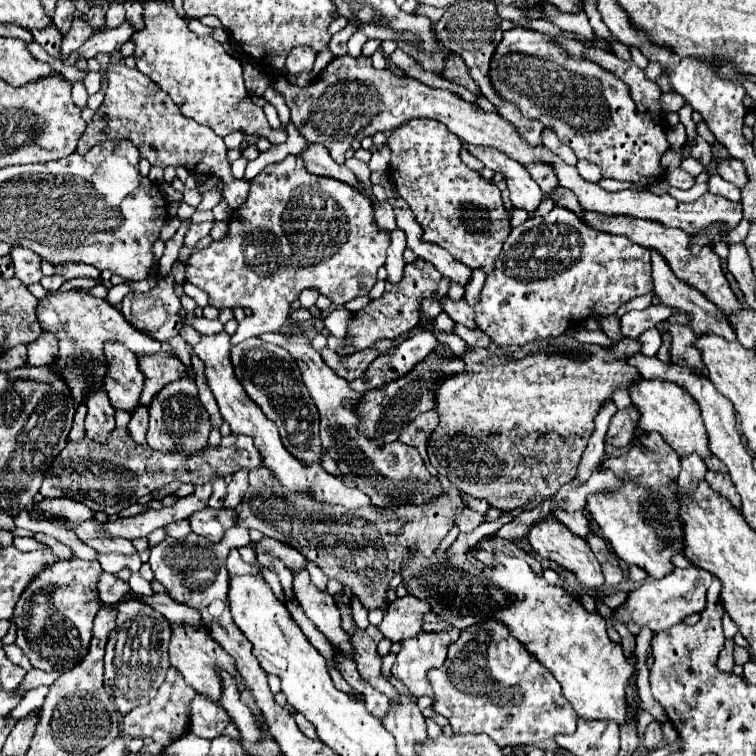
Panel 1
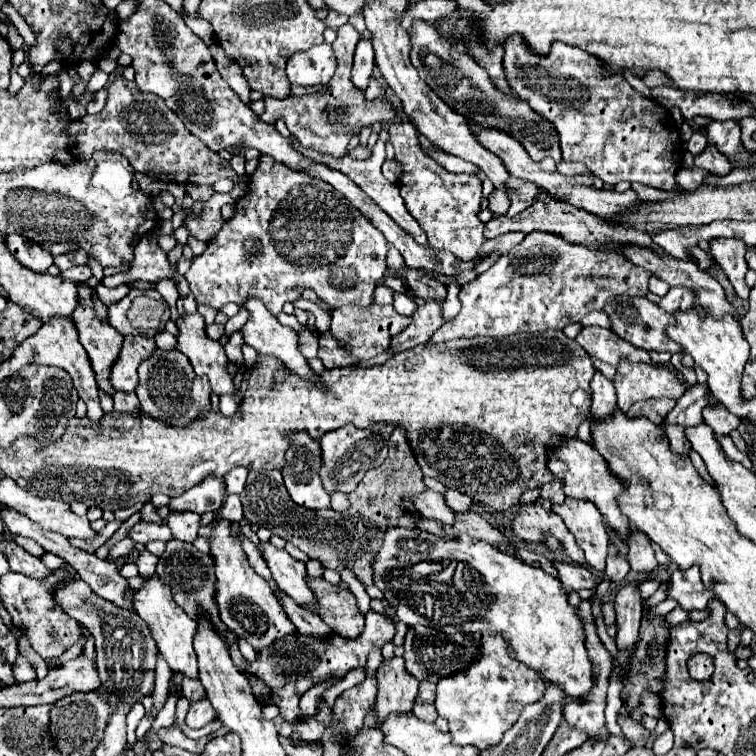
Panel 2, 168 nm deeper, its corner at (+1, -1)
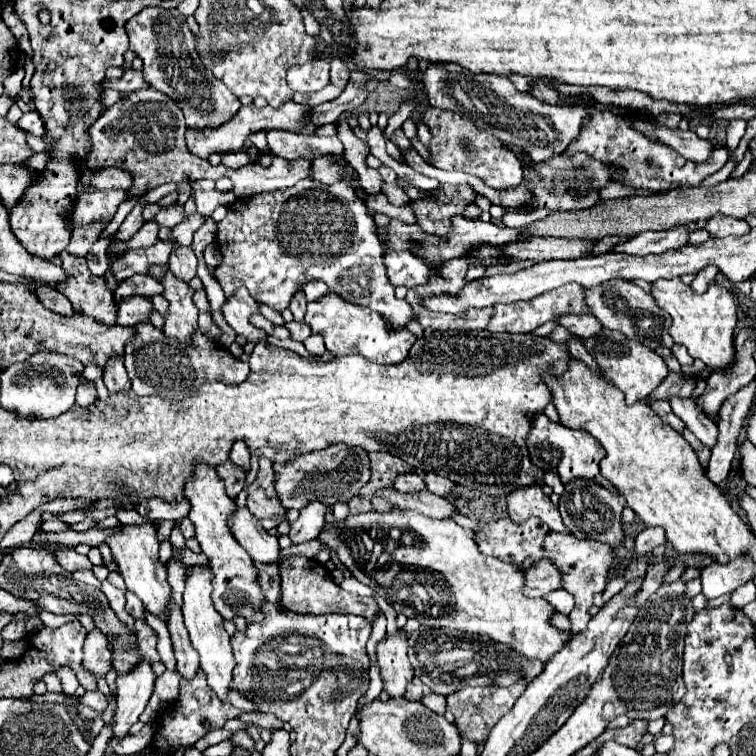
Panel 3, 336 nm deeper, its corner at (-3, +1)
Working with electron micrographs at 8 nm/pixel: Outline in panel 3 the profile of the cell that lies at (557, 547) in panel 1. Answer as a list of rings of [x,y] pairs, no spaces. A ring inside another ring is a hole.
[[[541,484],[515,488],[507,494],[507,512],[513,522],[525,522],[525,518],[541,518],[553,532],[567,532],[557,506],[543,494]]]

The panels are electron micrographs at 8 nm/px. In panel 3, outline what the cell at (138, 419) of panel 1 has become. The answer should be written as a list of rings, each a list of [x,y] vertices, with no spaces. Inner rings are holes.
[[[111,358],[105,366],[103,366],[103,382],[107,386],[109,392],[117,392],[117,390],[131,390],[131,382],[125,374],[125,366],[121,358]]]

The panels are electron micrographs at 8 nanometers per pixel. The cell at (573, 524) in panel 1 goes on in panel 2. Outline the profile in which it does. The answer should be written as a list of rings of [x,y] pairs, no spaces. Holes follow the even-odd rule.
[[[567,498],[563,504],[553,504],[553,512],[559,514],[565,526],[575,534],[577,546],[585,552],[587,564],[597,572],[605,572],[609,534],[595,504]]]

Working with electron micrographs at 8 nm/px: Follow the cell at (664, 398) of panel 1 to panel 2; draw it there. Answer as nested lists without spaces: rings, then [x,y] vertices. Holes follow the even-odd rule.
[[[621,360],[621,364],[617,366],[615,390],[619,408],[627,412],[629,406],[639,400],[681,398],[687,388],[669,368],[651,364],[629,364],[629,360]]]

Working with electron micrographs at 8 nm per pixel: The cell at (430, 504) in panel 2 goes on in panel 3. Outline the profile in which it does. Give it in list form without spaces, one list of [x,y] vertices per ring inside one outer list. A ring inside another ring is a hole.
[[[405,472],[405,474],[395,476],[393,488],[399,492],[417,492],[417,490],[425,490],[425,482],[421,476],[417,476],[413,472]]]

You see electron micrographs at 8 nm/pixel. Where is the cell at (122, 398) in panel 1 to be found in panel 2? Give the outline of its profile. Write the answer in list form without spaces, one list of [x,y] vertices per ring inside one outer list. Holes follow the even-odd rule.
[[[81,284],[81,308],[77,308],[75,312],[75,326],[79,332],[79,340],[85,346],[91,366],[97,374],[99,388],[105,394],[113,396],[117,390],[113,388],[109,376],[113,364],[119,358],[123,336],[115,328],[111,328],[109,324],[101,324],[97,316],[93,316],[93,308],[89,308],[89,292],[93,290],[87,284]]]

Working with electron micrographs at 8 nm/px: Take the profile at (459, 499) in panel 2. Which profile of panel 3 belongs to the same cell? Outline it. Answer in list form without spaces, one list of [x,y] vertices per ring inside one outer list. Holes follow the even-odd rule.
[[[435,472],[425,474],[425,486],[427,486],[429,492],[433,492],[437,496],[445,496],[453,490],[453,482],[449,478],[443,478],[443,476],[435,474]]]

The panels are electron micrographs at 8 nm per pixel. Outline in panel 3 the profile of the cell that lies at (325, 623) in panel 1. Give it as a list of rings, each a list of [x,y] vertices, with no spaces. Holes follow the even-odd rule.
[[[237,508],[233,516],[229,518],[229,528],[233,538],[247,550],[247,554],[265,564],[279,564],[279,544],[277,538],[267,534],[261,526],[261,522],[247,510],[247,508]]]

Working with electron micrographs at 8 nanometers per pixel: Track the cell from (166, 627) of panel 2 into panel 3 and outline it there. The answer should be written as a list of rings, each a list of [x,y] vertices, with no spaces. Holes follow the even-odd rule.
[[[151,522],[147,524],[119,524],[119,530],[109,534],[105,542],[111,548],[111,556],[115,564],[119,566],[119,572],[127,584],[127,590],[135,592],[145,610],[157,614],[161,620],[165,620],[167,608],[169,608],[169,584],[167,584],[167,570],[159,564],[159,542],[157,542],[157,530]]]

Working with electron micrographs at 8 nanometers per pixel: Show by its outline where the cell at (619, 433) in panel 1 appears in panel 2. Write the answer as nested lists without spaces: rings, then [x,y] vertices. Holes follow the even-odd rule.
[[[643,400],[643,402],[637,402],[629,408],[627,416],[645,416],[649,418],[653,424],[661,424],[663,418],[665,418],[665,412],[669,412],[669,408],[673,408],[675,400]]]

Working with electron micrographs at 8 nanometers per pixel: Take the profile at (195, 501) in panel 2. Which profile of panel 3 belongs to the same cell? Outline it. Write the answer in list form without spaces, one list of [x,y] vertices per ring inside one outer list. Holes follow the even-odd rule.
[[[231,460],[223,462],[217,466],[217,472],[221,474],[223,482],[225,482],[225,490],[229,494],[229,498],[237,498],[237,494],[243,490],[245,480],[247,480],[247,472],[241,466],[235,466]]]

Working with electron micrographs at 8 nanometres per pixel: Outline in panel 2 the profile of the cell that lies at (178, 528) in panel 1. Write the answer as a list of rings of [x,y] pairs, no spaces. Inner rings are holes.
[[[137,522],[129,536],[139,542],[139,544],[147,544],[151,540],[163,540],[163,542],[169,542],[173,538],[171,534],[171,528],[167,524],[149,524],[149,522]]]

